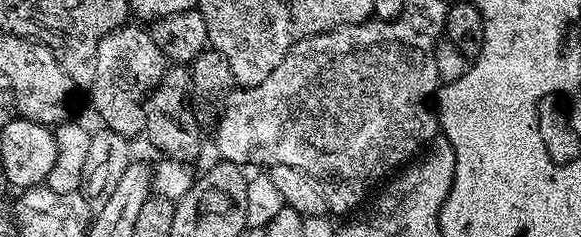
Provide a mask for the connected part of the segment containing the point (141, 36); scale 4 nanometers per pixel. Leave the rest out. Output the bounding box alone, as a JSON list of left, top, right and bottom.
[90,24,166,140]

